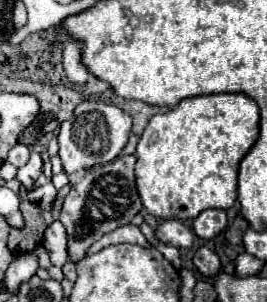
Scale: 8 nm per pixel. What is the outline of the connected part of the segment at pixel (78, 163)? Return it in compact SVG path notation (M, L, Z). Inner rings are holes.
M82 101L76 107L74 117L60 125L60 133L58 133L60 153L58 155L62 159L64 171L74 173L80 169L92 169L96 165L104 165L104 163L114 161L128 143L130 127L132 127L132 119L120 107L108 105L102 101L98 101L98 103L96 101Z

